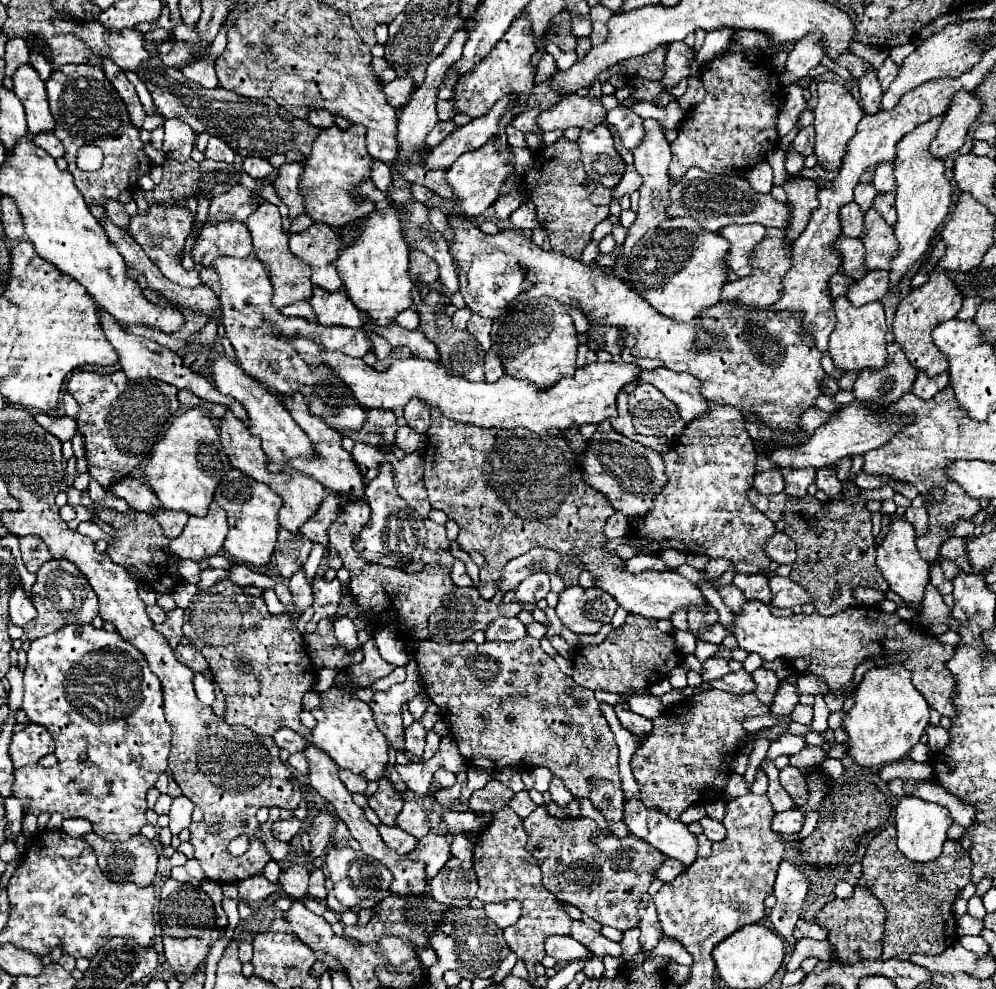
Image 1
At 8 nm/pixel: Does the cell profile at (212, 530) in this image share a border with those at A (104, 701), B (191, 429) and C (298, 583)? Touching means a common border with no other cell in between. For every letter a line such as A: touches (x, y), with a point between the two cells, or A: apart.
A: apart
B: touches (204, 514)
C: apart

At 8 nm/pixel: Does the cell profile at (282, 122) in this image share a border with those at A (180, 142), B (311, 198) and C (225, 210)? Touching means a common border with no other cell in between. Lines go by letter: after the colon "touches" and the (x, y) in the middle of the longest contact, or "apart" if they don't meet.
A: touches (182, 121)
B: touches (313, 143)
C: apart

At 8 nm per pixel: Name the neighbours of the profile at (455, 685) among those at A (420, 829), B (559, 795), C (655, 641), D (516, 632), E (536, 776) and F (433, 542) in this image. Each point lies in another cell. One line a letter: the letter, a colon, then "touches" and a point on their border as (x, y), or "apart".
A: apart
B: touches (564, 785)
C: touches (581, 685)
D: touches (506, 641)
E: touches (539, 766)
F: apart

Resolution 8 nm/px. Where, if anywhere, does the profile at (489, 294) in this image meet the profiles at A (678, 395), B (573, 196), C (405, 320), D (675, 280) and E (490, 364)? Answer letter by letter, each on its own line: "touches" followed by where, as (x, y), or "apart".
A: touches (695, 378)
B: touches (564, 254)
C: apart
D: touches (660, 312)
E: apart

